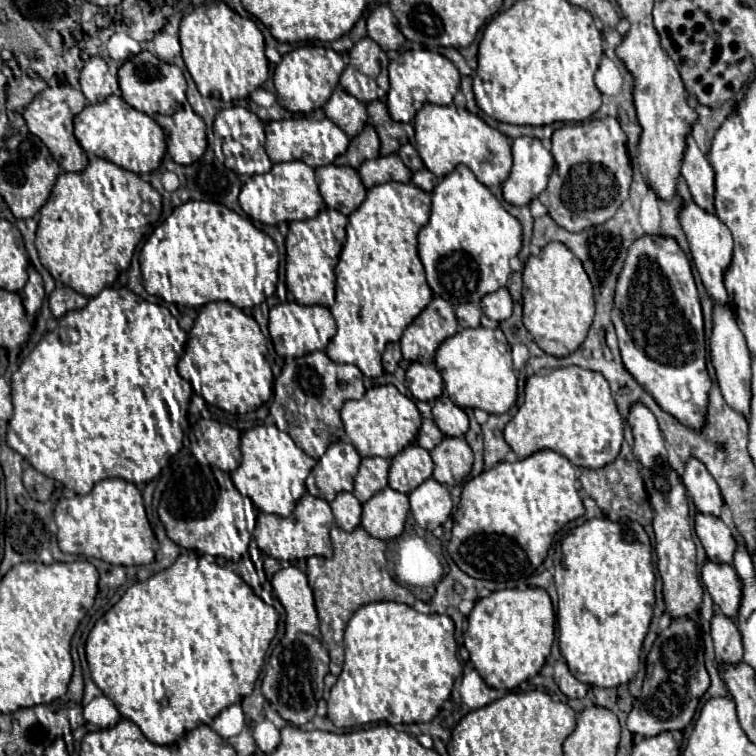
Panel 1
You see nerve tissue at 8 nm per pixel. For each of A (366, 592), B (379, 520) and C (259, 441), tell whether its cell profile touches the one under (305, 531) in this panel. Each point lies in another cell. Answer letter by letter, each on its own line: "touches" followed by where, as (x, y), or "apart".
A: touches (331, 544)
B: apart
C: touches (282, 516)

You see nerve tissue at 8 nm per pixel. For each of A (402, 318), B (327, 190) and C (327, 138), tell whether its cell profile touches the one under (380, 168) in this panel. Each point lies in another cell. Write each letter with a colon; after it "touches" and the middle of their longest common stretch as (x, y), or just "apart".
A: touches (389, 181)
B: touches (361, 180)
C: apart

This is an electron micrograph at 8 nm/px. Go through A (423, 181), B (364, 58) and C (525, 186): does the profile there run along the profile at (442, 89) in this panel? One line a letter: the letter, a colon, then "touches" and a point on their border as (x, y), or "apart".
A: apart
B: touches (389, 81)
C: apart

